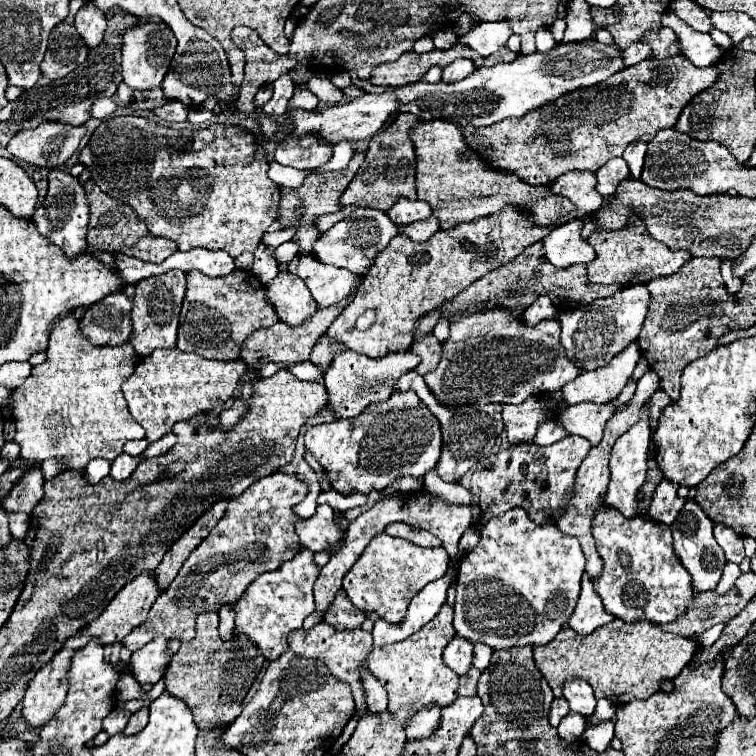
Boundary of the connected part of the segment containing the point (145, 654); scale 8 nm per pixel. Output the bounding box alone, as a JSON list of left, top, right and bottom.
[132,636,172,684]

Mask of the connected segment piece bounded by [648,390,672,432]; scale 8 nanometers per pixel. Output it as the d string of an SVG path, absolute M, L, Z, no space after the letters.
M658 390L658 392L650 398L650 402L648 402L648 410L650 410L650 430L652 430L652 432L656 430L658 420L660 420L660 416L662 416L664 408L670 406L670 404L672 404L672 400L670 400L668 394L662 392L662 390Z

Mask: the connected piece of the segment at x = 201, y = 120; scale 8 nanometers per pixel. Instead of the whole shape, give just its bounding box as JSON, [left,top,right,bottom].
[188,108,214,126]

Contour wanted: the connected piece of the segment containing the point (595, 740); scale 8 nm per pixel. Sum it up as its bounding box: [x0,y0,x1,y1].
[583,721,614,752]

